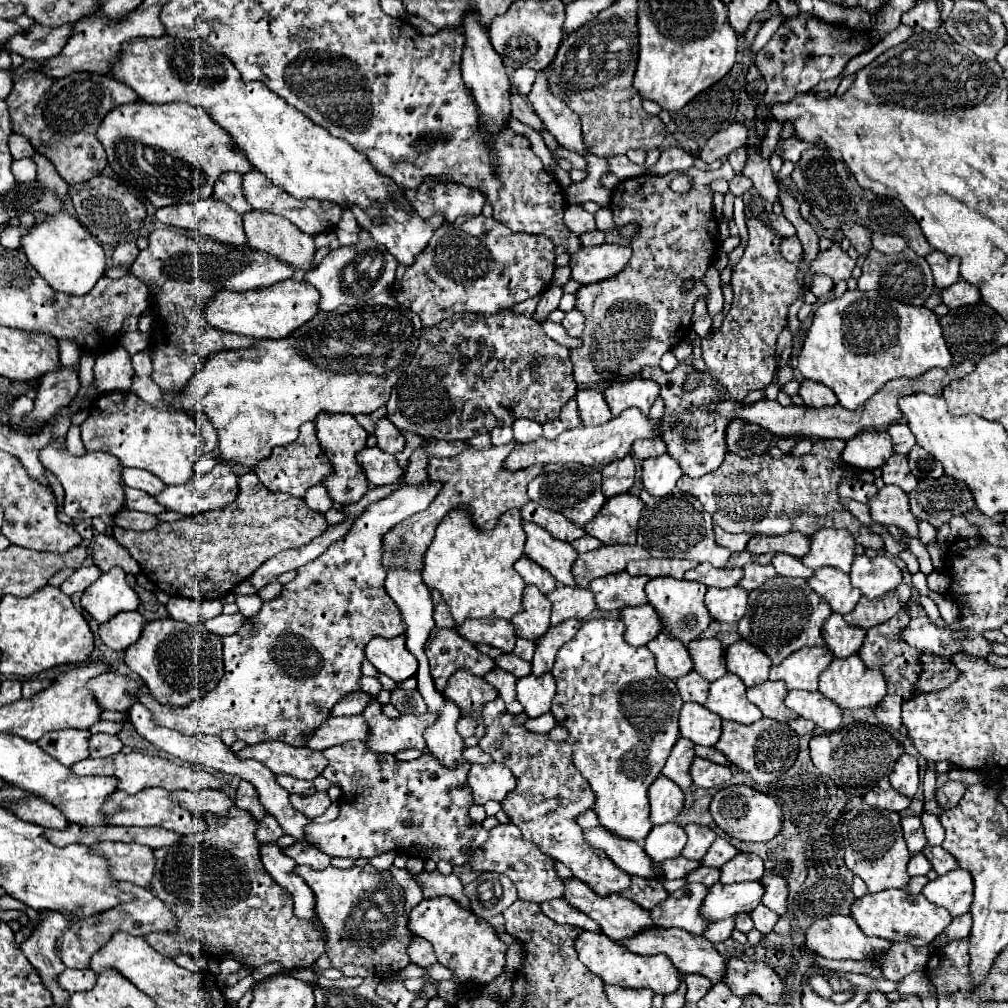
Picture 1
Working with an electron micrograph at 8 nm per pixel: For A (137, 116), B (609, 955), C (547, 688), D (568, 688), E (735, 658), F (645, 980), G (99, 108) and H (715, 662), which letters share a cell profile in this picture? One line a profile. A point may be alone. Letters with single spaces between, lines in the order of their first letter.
A
B F
C
D
E
G
H

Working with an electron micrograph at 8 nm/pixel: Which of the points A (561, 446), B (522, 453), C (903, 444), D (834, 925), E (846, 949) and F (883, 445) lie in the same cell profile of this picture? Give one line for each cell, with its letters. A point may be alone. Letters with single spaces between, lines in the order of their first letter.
A B
C
D E
F

